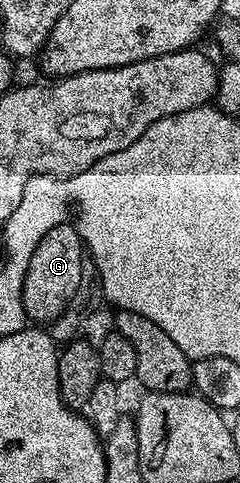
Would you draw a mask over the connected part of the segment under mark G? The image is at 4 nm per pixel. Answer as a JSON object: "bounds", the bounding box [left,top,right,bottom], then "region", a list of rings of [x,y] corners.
{"bounds":[18,223,86,323],"region":[[[65,223],[50,227],[42,243],[38,243],[34,255],[30,255],[28,270],[18,289],[29,322],[53,323],[59,319],[70,303],[71,296],[78,290],[85,266],[86,250],[75,224]]]}

